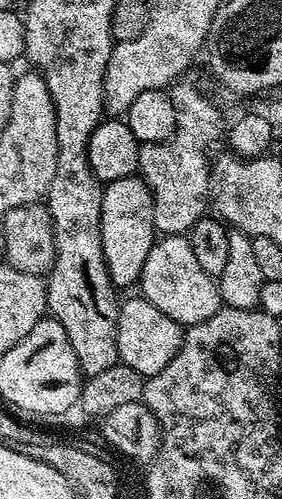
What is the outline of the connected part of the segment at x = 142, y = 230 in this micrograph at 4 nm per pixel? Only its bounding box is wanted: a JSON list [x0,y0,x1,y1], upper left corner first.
[101,174,154,286]

